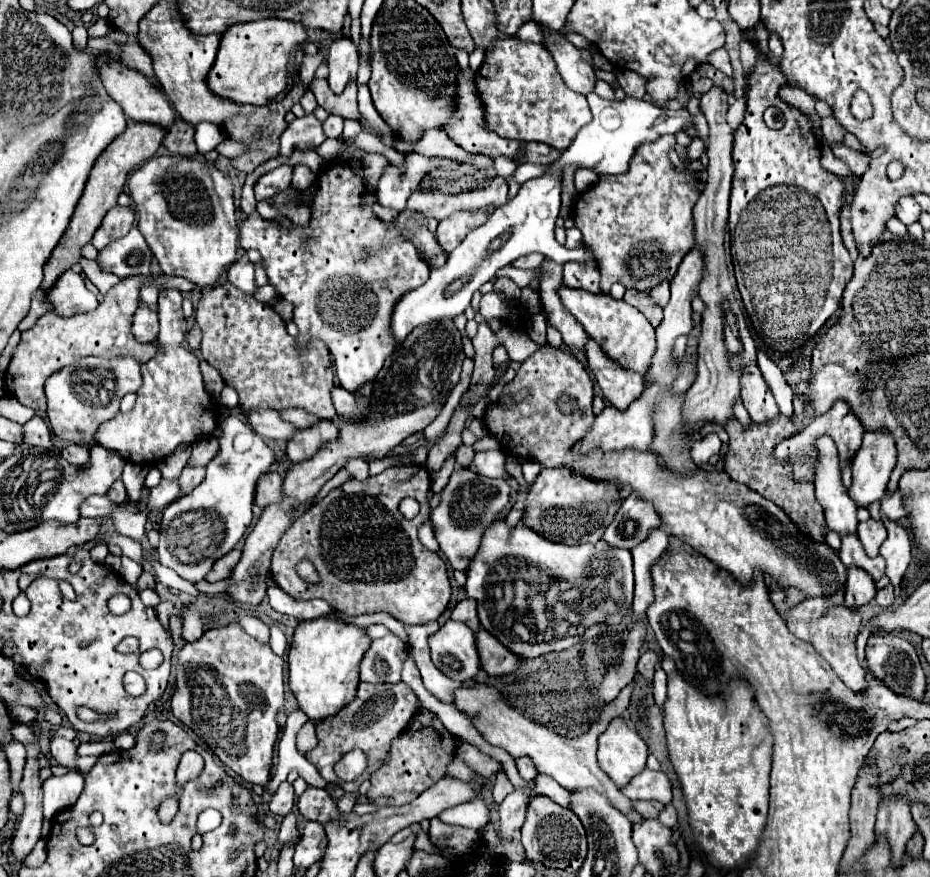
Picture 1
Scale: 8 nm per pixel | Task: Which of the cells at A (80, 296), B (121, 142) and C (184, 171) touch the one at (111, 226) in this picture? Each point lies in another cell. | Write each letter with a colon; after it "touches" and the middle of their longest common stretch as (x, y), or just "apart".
A: apart
B: touches (101, 223)
C: touches (134, 213)

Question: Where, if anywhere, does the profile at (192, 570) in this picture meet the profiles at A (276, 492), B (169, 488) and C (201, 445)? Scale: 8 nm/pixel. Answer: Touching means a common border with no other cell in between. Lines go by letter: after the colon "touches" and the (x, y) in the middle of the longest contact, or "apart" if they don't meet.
A: touches (257, 483)
B: touches (169, 504)
C: touches (216, 452)

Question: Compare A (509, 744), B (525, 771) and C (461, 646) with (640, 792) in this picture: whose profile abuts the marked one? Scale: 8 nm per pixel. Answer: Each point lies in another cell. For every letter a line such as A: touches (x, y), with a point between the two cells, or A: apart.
A: touches (626, 796)
B: apart
C: apart

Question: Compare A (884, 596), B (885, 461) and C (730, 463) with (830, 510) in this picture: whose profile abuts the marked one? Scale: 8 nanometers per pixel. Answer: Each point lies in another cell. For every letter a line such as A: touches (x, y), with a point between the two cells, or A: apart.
A: apart
B: touches (851, 498)
C: touches (821, 507)

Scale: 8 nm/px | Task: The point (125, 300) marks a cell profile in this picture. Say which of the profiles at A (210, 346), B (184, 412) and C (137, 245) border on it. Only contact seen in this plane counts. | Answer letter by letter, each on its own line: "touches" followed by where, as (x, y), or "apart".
A: apart
B: touches (152, 356)
C: touches (132, 275)

